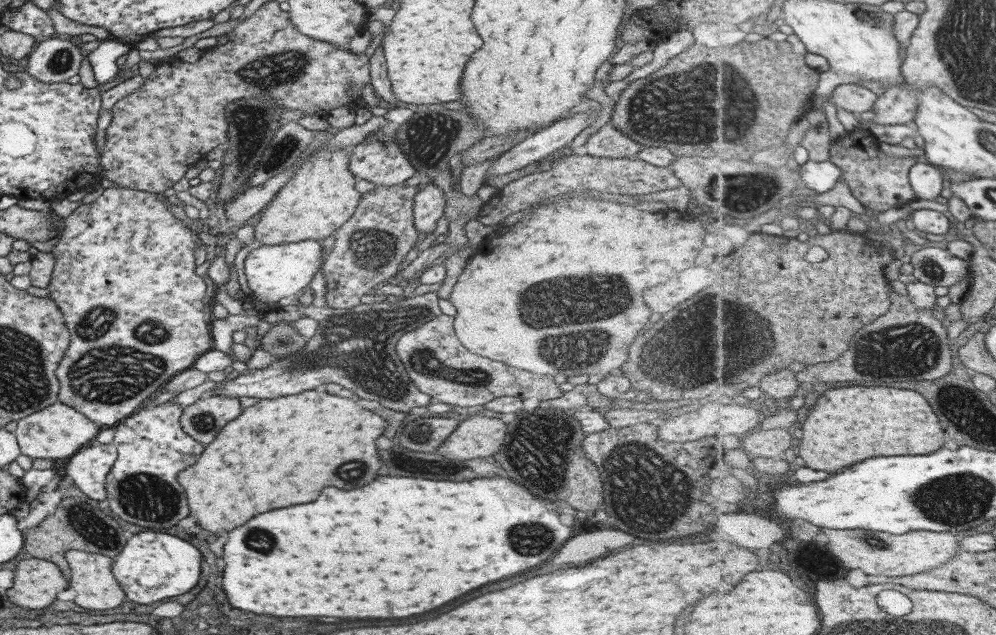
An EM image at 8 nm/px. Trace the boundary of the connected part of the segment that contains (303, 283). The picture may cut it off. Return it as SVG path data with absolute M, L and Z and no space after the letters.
M303 240L287 244L262 245L248 252L245 260L243 260L243 274L249 290L253 292L253 296L248 299L253 308L261 315L269 310L277 310L277 308L282 306L289 306L289 304L299 305L297 298L304 290L309 288L309 280L323 266L323 260L325 259L321 259L321 250L321 242Z

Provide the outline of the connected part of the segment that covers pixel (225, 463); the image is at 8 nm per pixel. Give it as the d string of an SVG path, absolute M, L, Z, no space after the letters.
M304 390L299 394L288 394L279 398L263 398L252 406L244 408L239 416L233 418L221 427L221 430L214 436L211 442L203 446L202 453L191 463L190 467L185 467L176 474L177 483L184 490L189 506L189 516L195 518L197 526L201 526L201 530L207 530L209 534L217 536L221 532L229 532L241 524L245 524L249 518L261 514L263 510L271 510L271 508L285 508L285 506L293 506L293 504L305 504L305 502L313 502L319 496L319 490L325 486L335 486L341 490L355 490L361 488L365 484L369 484L377 470L379 470L379 458L377 458L378 450L375 448L375 439L383 435L386 422L374 412L359 407L353 399L340 397L339 395L328 394L326 392L316 392L313 390Z

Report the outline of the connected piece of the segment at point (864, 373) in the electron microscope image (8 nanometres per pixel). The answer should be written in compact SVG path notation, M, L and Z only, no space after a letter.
M891 288L892 304L888 311L875 322L864 326L852 339L849 350L843 357L832 362L821 362L805 367L798 374L800 382L814 383L859 382L861 386L880 387L889 385L891 376L905 382L912 380L937 380L947 376L953 378L951 340L949 332L931 309L919 308L905 295L898 294Z

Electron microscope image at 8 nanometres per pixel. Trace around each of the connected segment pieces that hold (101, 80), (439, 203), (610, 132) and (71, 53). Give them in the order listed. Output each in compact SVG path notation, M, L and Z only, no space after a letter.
M101 41L99 45L86 53L86 59L92 68L95 82L98 86L114 80L117 74L115 60L128 51L128 45L119 41Z
M434 184L421 185L413 195L413 226L418 233L428 237L435 230L436 222L444 215L444 194Z
M605 123L587 137L580 151L592 157L634 158L644 146L627 138L611 123Z
M53 36L37 44L36 48L22 62L25 72L42 83L65 82L71 76L78 74L80 62L84 53L79 44L69 37L58 39Z

